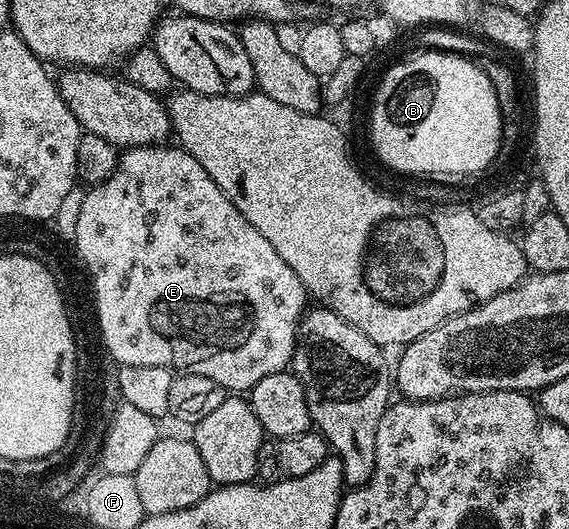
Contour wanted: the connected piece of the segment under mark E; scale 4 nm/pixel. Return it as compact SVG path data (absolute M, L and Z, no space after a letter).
M171 144L143 145L137 149L126 149L120 153L120 162L116 169L100 185L91 186L82 199L82 211L78 211L78 227L74 244L80 252L84 269L90 270L96 278L96 289L99 290L100 315L104 324L104 346L110 356L121 365L153 365L166 367L180 373L206 375L206 379L214 379L214 383L222 383L226 391L250 391L258 383L258 379L266 379L266 375L285 372L291 366L292 352L296 346L296 328L306 312L310 294L304 288L302 279L290 271L290 266L278 256L278 251L270 247L268 240L258 232L230 203L230 199L210 179L206 167L194 159L185 149L173 147Z

